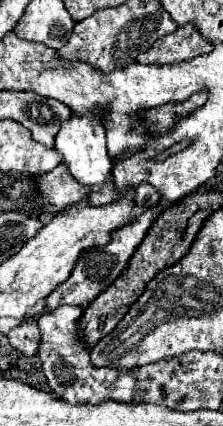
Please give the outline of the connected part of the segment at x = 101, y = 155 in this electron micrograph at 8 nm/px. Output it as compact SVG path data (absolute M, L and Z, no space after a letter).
M73 113L73 117L61 125L55 137L55 149L63 155L63 165L73 175L73 179L83 187L89 187L89 193L85 195L85 201L89 205L109 205L121 197L121 191L111 175L111 159L105 147L103 125L99 125L95 117L91 117L91 113L87 113L87 117L79 117Z

